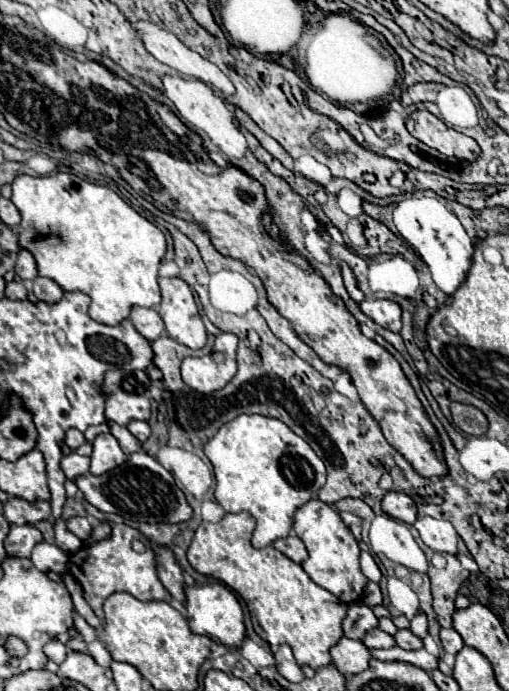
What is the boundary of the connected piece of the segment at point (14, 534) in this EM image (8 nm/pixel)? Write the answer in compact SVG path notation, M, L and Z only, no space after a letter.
M11 525L5 552L9 557L29 558L34 546L43 541L43 536L37 528L31 525Z

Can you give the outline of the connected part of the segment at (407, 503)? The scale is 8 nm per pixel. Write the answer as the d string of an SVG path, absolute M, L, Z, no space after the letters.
M387 492L381 500L381 508L383 508L385 514L389 514L389 516L401 520L401 522L413 524L417 520L415 502L403 492Z

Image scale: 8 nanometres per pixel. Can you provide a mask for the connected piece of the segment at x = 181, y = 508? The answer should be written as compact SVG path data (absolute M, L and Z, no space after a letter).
M145 452L131 454L127 462L107 474L93 476L93 474L81 474L75 478L77 488L85 496L89 504L93 504L101 512L113 512L127 520L137 522L169 522L179 524L193 516L193 510L189 508L185 494L175 486L175 480L169 470L165 470L153 456Z

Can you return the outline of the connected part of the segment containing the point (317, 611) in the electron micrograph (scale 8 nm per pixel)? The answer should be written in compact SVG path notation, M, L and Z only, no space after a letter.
M247 512L225 514L217 524L201 522L187 548L189 564L199 574L211 576L235 590L249 608L255 632L273 648L289 644L299 666L327 666L331 662L327 650L343 636L341 622L347 614L347 606L331 592L315 586L301 564L291 562L273 546L255 550L251 546L253 528L255 518Z

